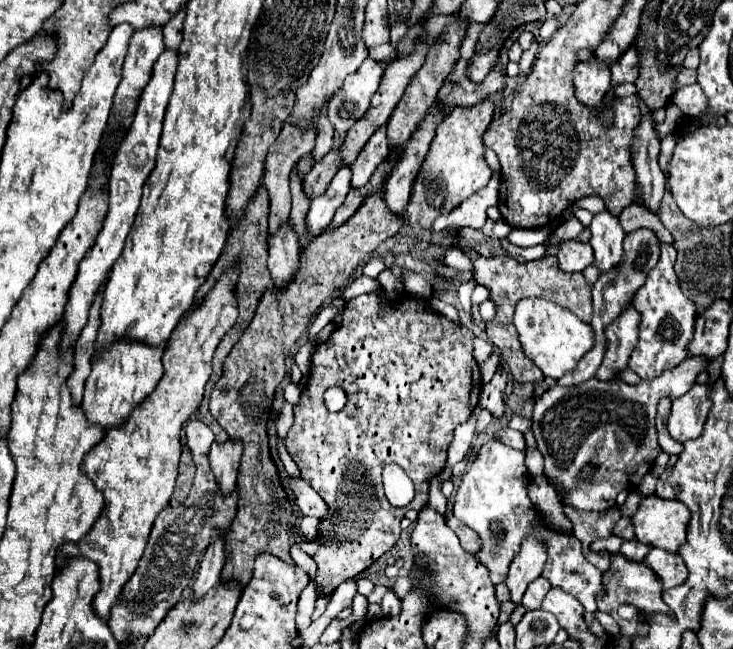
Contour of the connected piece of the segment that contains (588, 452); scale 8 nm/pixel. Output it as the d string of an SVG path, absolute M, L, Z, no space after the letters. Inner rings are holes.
M690 356L682 364L678 364L672 370L666 370L656 380L642 380L636 386L630 386L622 380L602 382L598 378L592 378L580 386L564 388L564 386L552 386L548 388L540 398L536 398L534 406L534 436L538 442L538 450L544 454L544 470L548 474L550 484L568 488L568 504L572 504L578 510L608 510L610 506L616 506L616 496L622 490L636 488L636 484L642 482L642 476L650 472L654 466L656 456L662 452L656 440L656 406L662 398L672 400L686 394L688 388L696 382L698 374L710 366L710 360L706 356ZM586 462L592 462L598 466L598 470L592 476L590 486L582 486L580 470Z

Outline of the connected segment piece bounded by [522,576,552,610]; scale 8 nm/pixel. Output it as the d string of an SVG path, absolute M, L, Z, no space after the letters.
M542 576L536 578L536 580L528 586L528 590L526 590L524 598L522 598L524 608L528 608L528 610L538 610L540 604L542 604L542 600L544 600L544 596L548 594L550 588L552 588L552 586L550 586L550 582L548 582L546 578L542 578Z

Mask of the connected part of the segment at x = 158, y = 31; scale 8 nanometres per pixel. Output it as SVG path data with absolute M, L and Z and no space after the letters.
M142 28L140 32L134 32L134 36L130 40L128 54L126 54L126 60L124 60L122 82L120 82L120 88L116 90L116 96L114 96L114 108L112 108L106 132L110 132L112 126L114 128L130 128L132 118L134 118L134 110L136 110L136 100L142 94L140 90L144 90L144 86L148 84L150 74L152 74L152 66L154 66L156 58L162 54L162 50L164 50L162 28Z

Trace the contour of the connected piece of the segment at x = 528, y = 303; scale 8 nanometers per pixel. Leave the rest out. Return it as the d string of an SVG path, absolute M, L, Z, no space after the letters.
M540 298L520 300L516 306L514 324L520 334L524 354L544 372L544 376L554 378L554 380L572 372L576 364L582 360L582 356L590 352L592 344L596 342L596 334L592 332L590 324L582 322L570 310L556 306L548 300L540 300Z

